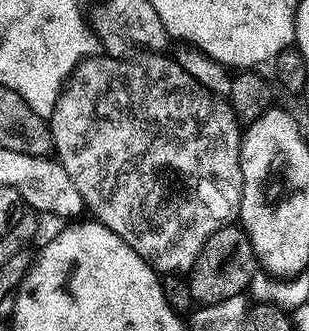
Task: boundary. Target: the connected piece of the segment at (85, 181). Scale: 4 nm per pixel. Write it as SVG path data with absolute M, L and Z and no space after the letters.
M190 71L183 72L183 77L149 77L149 125L103 125L103 121L77 121L77 111L63 111L63 101L55 103L55 111L47 118L49 130L53 136L56 160L61 162L67 175L71 175L75 187L79 187L79 195L85 201L85 209L93 212L90 214L101 224L115 231L115 235L123 238L152 269L156 269L161 275L188 274L199 251L203 251L203 243L212 233L230 224L241 211L243 179L245 178L241 170L242 126L233 113L233 108L229 106L228 100L216 101L195 78L197 77Z

